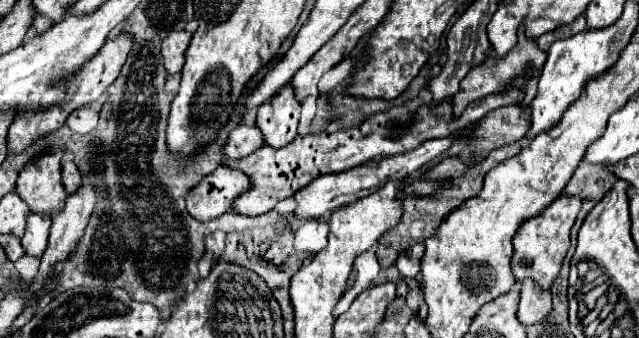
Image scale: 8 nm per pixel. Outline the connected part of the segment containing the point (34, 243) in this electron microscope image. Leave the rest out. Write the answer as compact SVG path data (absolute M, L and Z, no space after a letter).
M29 212L25 236L21 238L23 248L25 248L25 252L27 252L29 256L41 258L41 254L43 254L45 248L47 248L49 228L51 228L51 216L49 216L49 214Z

